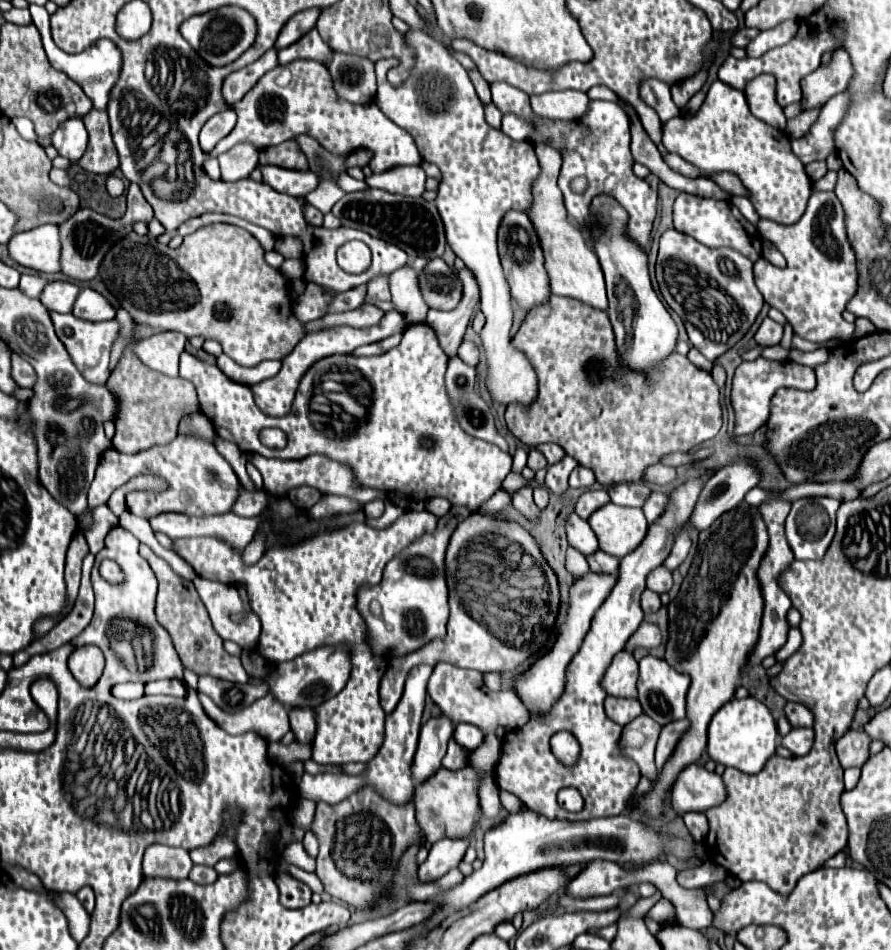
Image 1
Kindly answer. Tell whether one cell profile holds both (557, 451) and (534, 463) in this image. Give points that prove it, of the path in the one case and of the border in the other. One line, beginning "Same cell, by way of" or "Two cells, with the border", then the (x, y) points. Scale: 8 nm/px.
Two cells, with the border (536, 448), (539, 452), (541, 452), (543, 456), (545, 456), (548, 465)

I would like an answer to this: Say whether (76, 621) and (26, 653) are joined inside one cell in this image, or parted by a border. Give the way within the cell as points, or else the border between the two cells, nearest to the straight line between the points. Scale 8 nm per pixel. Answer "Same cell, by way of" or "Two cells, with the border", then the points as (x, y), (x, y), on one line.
Same cell, by way of (52, 637)

